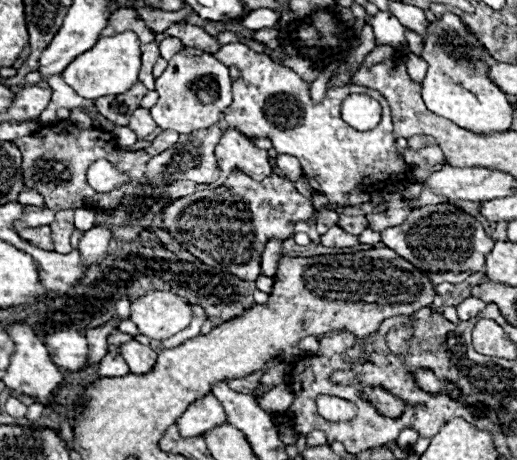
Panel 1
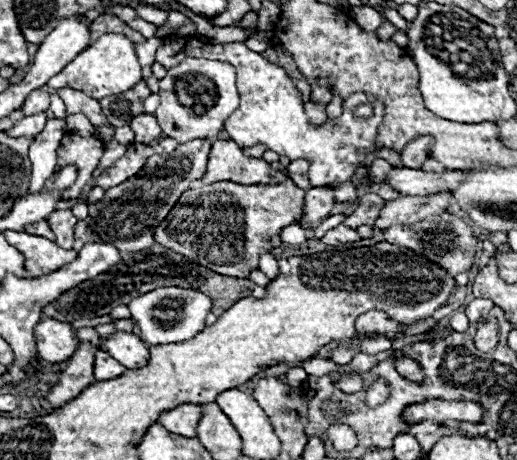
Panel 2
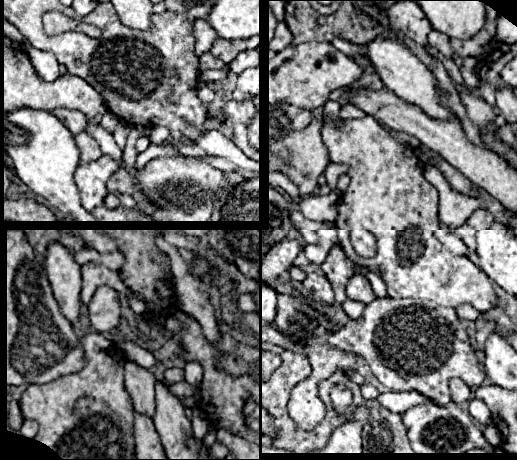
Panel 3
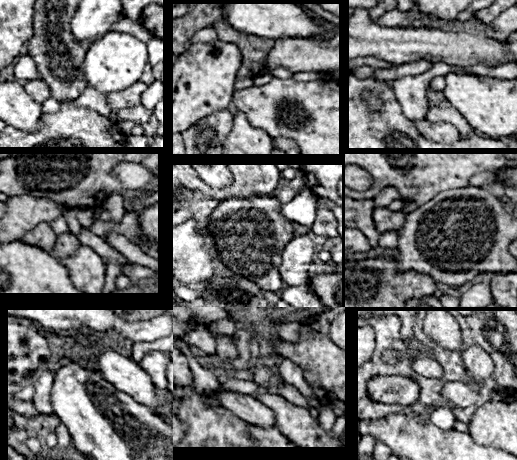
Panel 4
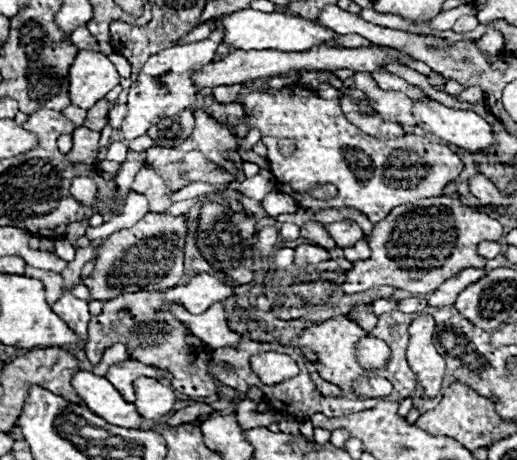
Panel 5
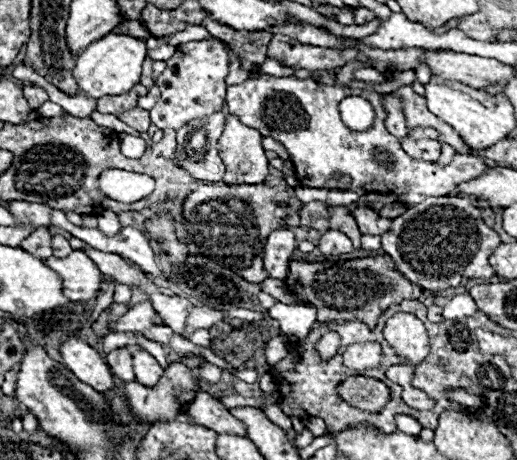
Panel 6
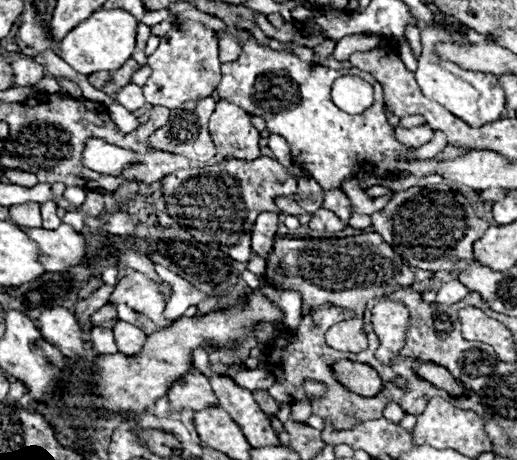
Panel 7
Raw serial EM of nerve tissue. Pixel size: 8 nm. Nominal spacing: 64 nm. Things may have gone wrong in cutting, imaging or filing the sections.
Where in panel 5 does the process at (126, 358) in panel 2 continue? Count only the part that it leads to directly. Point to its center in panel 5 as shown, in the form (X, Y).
(155, 401)

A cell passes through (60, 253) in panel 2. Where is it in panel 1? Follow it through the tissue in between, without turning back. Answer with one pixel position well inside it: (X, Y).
(60, 273)

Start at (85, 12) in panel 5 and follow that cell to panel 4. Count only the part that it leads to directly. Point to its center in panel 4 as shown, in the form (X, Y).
(101, 7)

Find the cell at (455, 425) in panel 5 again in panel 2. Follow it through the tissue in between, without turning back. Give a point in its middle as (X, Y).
(454, 456)

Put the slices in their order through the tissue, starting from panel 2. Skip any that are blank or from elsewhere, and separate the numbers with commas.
2, 1, 7, 6, 4, 3, 5

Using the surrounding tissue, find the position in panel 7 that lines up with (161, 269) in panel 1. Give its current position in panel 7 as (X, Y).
(149, 246)

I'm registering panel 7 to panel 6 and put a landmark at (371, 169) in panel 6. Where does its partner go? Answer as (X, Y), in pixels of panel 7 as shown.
(362, 151)

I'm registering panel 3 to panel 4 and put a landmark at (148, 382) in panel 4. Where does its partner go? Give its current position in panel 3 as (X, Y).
(74, 284)

